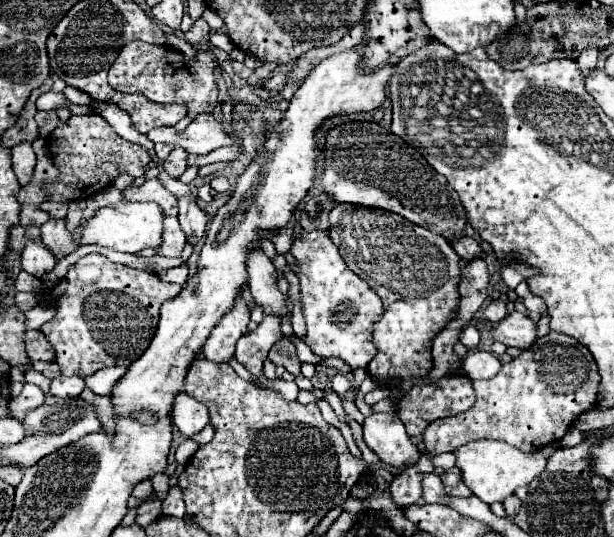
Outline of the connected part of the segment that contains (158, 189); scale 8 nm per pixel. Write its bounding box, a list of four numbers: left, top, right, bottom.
[125,178,179,216]

